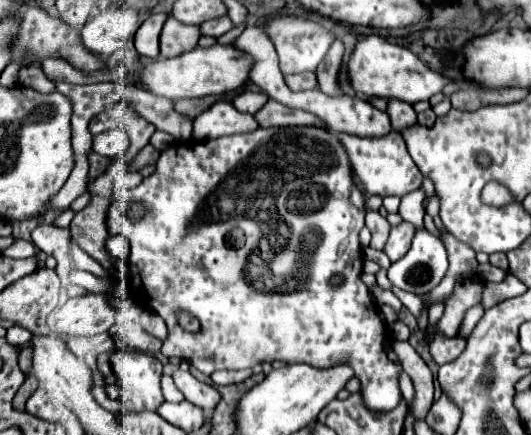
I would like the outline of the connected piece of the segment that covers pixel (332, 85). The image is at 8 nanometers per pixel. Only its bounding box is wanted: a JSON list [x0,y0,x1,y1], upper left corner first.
[316,41,344,97]

